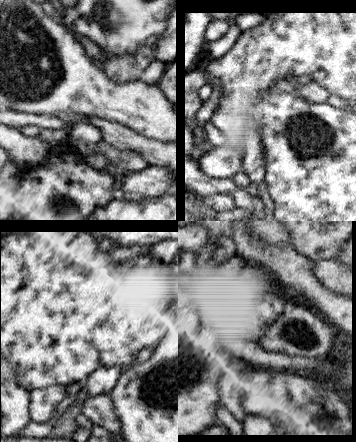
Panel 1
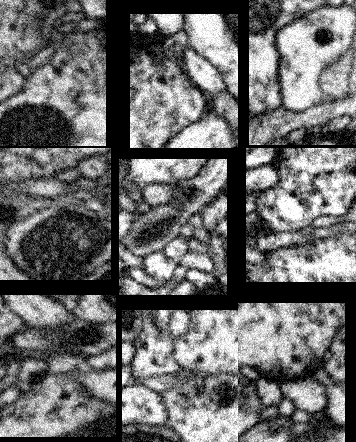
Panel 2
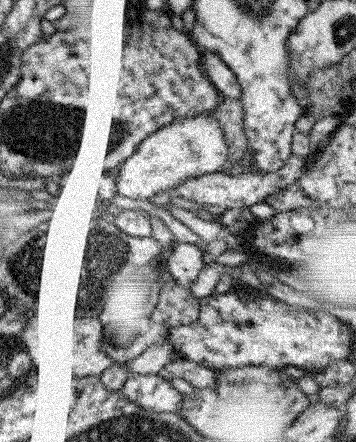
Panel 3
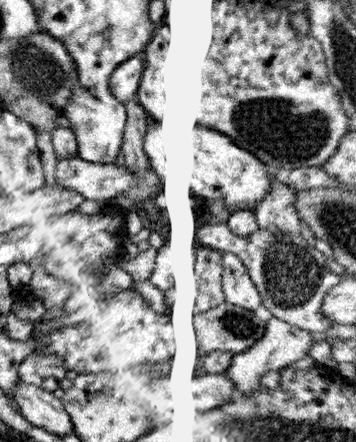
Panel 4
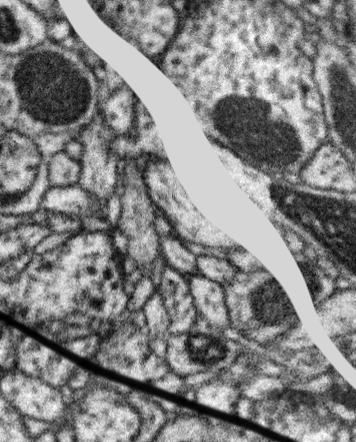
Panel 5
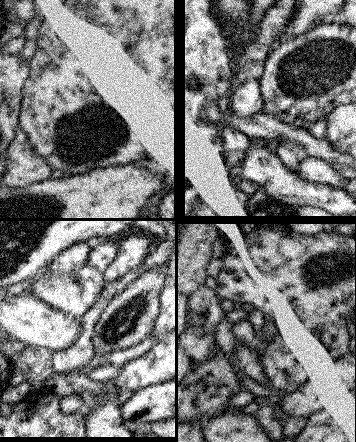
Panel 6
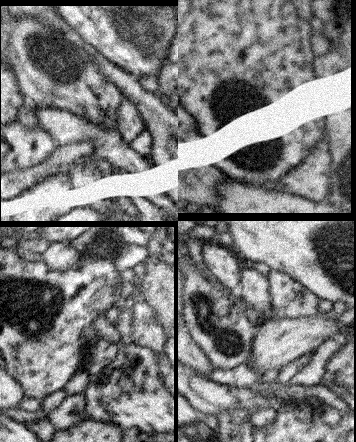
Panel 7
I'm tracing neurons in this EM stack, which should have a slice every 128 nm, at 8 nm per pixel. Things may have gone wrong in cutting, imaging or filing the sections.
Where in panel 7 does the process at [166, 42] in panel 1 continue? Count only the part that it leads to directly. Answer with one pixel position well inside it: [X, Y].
[129, 124]

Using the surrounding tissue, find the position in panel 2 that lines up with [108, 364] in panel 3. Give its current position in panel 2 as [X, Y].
[95, 357]

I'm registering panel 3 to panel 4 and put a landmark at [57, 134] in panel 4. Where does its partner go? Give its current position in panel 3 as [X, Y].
[303, 143]

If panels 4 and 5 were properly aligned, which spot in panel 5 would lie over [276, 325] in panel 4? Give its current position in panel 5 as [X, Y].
[253, 348]

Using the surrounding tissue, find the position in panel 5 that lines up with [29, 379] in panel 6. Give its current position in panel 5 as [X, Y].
[298, 388]

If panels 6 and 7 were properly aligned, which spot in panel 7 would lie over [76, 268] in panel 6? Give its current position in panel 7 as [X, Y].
[275, 285]

